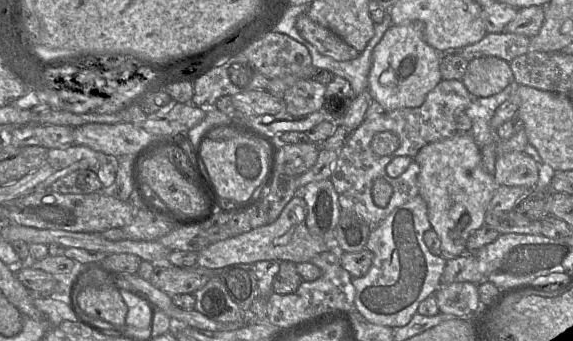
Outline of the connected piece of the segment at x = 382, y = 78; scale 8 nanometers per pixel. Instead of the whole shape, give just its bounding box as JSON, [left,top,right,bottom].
[368,21,443,112]

